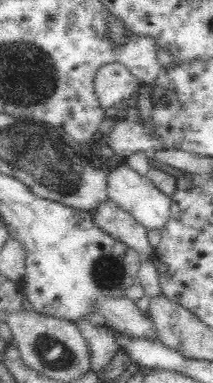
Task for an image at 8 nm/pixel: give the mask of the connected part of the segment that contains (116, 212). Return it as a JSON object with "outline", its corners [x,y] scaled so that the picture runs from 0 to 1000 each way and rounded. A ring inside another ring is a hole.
{"outline":[[[512,517],[423,556],[460,595],[638,653],[667,679],[700,681],[723,653],[690,624],[695,603],[615,559]]]}

